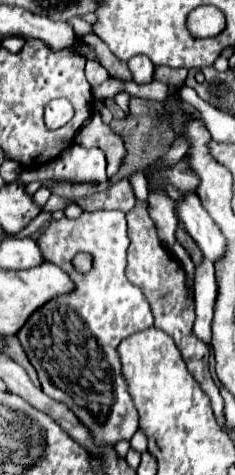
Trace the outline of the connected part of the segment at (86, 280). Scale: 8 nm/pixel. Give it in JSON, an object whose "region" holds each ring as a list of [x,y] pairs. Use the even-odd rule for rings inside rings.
{"region":[[[94,210],[94,212],[82,212],[74,220],[70,218],[52,220],[50,226],[44,228],[44,232],[36,238],[36,244],[42,252],[44,262],[52,262],[60,266],[70,276],[70,280],[74,282],[74,292],[58,294],[52,300],[48,300],[44,306],[40,306],[20,328],[18,340],[30,364],[38,372],[42,390],[50,398],[66,404],[78,416],[78,420],[90,430],[92,440],[98,448],[114,446],[120,440],[130,440],[138,430],[138,412],[130,400],[130,394],[126,392],[126,382],[122,380],[122,372],[118,366],[116,346],[126,336],[132,336],[152,326],[154,318],[150,312],[150,304],[142,294],[142,288],[134,286],[124,274],[126,248],[128,248],[124,212]],[[76,252],[88,252],[94,256],[94,268],[88,274],[80,274],[74,270],[72,258]]]}

